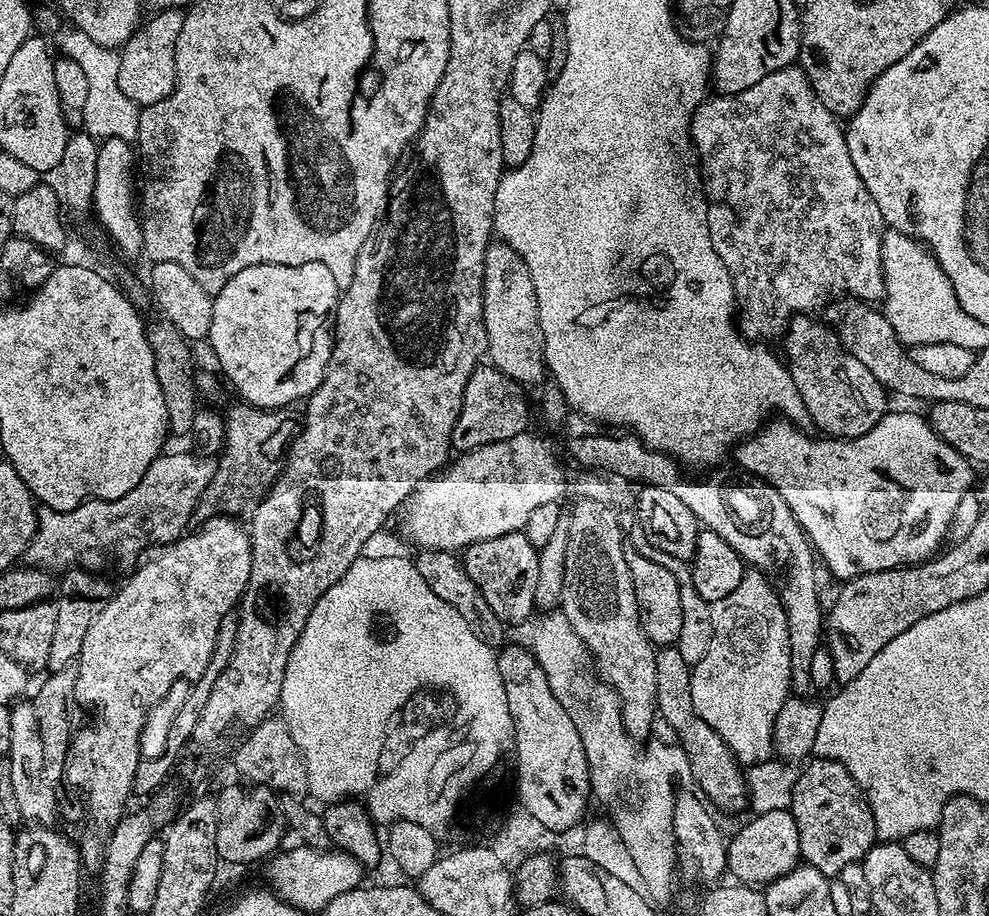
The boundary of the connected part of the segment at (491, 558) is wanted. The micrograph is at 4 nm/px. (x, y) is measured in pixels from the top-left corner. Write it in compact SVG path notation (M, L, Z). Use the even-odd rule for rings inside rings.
M523 530L502 534L502 538L486 538L486 542L474 542L470 547L463 549L462 563L470 582L478 586L482 598L486 598L486 606L500 619L501 625L524 624L533 619L536 608L534 589L538 586L538 549L526 538Z

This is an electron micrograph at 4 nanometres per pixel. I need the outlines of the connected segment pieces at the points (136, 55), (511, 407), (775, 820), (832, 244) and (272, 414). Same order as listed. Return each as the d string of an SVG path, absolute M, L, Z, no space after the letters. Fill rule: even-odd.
M168 8L157 16L143 21L136 33L119 49L116 81L128 98L137 106L162 102L176 88L176 43L182 34L184 12Z
M481 363L470 374L470 382L466 382L462 410L452 431L453 449L463 454L490 442L509 440L514 438L514 434L529 431L528 400L524 397L524 392L525 389L521 385L497 368L493 368L491 363Z
M770 810L751 817L749 824L744 824L727 841L728 866L727 871L732 872L731 879L749 886L767 886L773 880L782 878L788 871L801 863L800 847L798 846L798 822L794 822L789 810Z
M776 72L772 76L762 78L762 82L758 82L758 86L754 86L745 92L739 92L736 96L725 96L723 94L713 95L711 98L705 99L696 111L692 114L692 127L690 129L690 139L692 147L696 150L696 158L700 161L700 178L704 181L704 198L708 201L708 229L710 230L710 242L714 246L714 250L718 254L718 258L722 258L722 262L728 268L728 273L732 279L732 289L736 292L736 307L738 309L738 327L745 340L753 342L772 342L775 338L783 337L789 320L793 316L801 314L816 314L821 311L833 298L840 298L847 294L849 297L857 300L867 300L869 302L880 302L884 299L884 271L882 270L882 258L880 257L880 240L884 237L886 225L884 223L884 215L882 210L878 210L878 202L874 202L874 198L870 198L870 190L866 190L866 186L862 182L862 178L858 178L858 170L854 170L854 162L850 162L850 150L846 146L846 138L844 137L845 129L842 127L841 121L833 116L830 110L826 110L826 106L822 106L820 99L814 94L814 90L810 86L808 77L800 74L797 75L796 84L784 72Z
M236 402L224 421L224 446L216 461L214 478L210 478L210 486L202 494L198 506L192 515L192 524L205 524L215 516L231 516L233 518L251 518L258 510L264 496L272 489L272 483L280 475L286 449L291 445L297 431L298 420L291 416L288 408L256 408L253 404Z

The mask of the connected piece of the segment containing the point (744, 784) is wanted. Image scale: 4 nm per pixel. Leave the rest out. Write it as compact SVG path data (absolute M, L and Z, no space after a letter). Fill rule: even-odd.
M675 646L657 647L654 670L658 677L656 711L659 719L661 721L664 719L672 727L679 747L688 755L690 774L700 783L699 791L707 798L713 809L721 808L724 812L740 812L743 808L747 809L748 781L745 769L730 750L730 746L726 746L721 736L694 710L694 702L690 698L692 668L686 662L686 658L678 654Z

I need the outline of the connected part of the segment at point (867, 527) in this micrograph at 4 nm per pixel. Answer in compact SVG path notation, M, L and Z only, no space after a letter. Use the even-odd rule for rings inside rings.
M889 411L878 421L869 432L861 436L851 438L820 438L824 440L815 440L812 436L807 436L793 421L783 418L772 418L767 421L759 430L752 433L751 436L741 439L735 445L734 456L736 460L753 477L759 478L763 483L769 484L774 490L782 494L790 510L793 511L794 518L801 526L801 530L807 537L808 543L815 551L815 555L837 576L837 581L853 580L855 576L860 576L864 572L881 572L887 568L902 568L911 566L917 562L923 562L932 559L941 551L940 543L946 540L948 527L954 518L958 508L959 499L973 487L972 471L973 465L954 446L945 442L939 434L932 429L931 424L923 415L919 416L916 412L895 412Z

